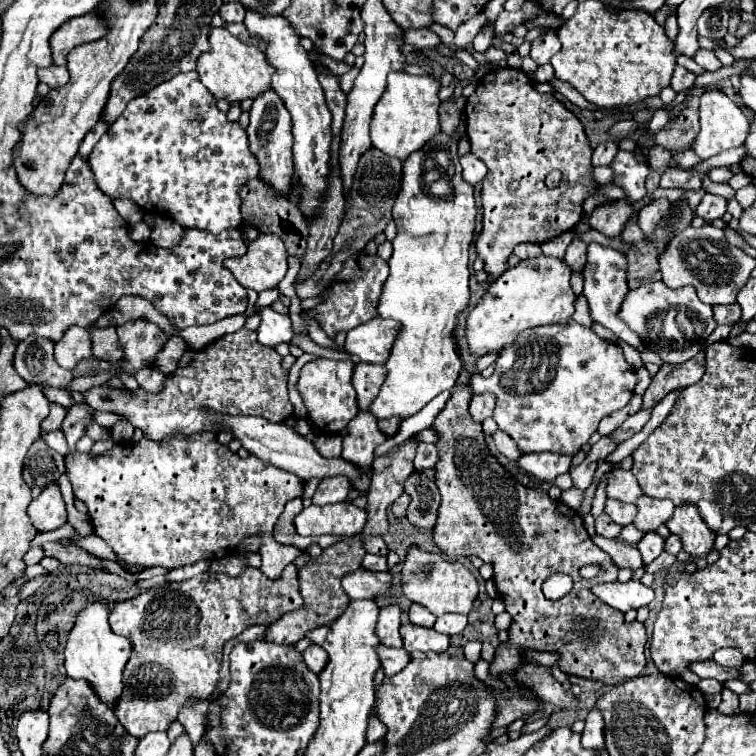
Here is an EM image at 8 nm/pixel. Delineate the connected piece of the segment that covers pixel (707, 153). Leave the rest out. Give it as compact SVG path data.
M707 92L701 96L699 120L701 132L697 134L693 150L703 160L723 150L743 146L747 138L749 120L725 92Z

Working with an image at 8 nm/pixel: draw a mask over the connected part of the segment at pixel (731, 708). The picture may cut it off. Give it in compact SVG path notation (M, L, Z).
M723 688L721 694L723 694L723 702L719 704L719 712L721 714L739 714L741 710L739 710L739 698L737 698L737 694L733 694L727 688Z

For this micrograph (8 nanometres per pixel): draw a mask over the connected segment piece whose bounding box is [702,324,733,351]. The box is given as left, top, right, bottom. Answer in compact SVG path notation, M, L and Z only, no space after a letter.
M733 324L732 325L719 325L715 331L711 334L711 336L709 336L709 338L707 338L704 347L702 346L703 351L705 351L705 349L707 349L708 345L714 343L714 342L718 342L721 340L725 340L725 338L727 338L729 336L729 332L732 329Z

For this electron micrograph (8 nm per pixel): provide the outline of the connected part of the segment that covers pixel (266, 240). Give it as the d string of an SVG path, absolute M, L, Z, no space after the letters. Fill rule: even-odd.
M259 234L259 238L249 244L245 256L229 258L225 266L245 288L255 292L277 288L287 274L287 250L279 236Z

